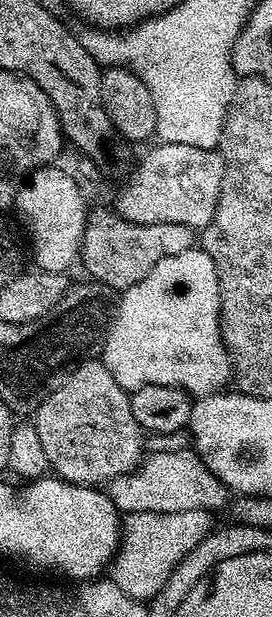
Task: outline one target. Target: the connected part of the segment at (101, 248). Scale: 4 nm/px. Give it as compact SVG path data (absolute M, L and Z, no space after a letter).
M91 208L86 215L80 265L83 265L90 272L87 274L101 285L115 291L125 291L128 287L140 283L140 279L144 279L144 275L148 275L148 271L152 271L152 267L160 263L160 259L168 255L180 255L180 251L188 251L195 248L195 245L195 230L180 223L141 225L119 217L113 208Z

